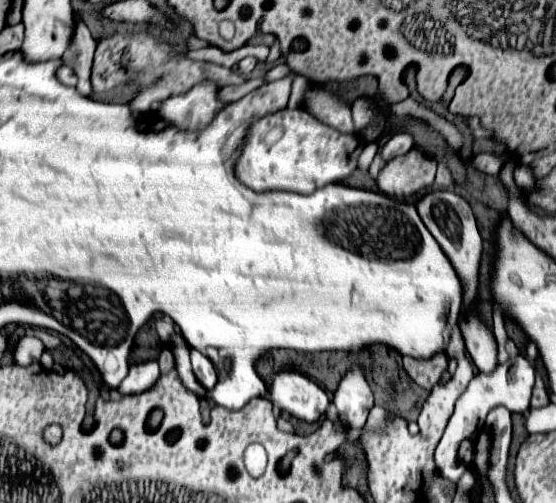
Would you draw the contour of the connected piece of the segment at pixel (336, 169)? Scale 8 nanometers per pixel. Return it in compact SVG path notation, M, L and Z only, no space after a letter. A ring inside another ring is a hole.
M283 109L253 121L233 173L251 191L293 191L309 195L315 189L343 181L357 169L357 159L365 147L361 135L343 135L315 121L305 109Z

